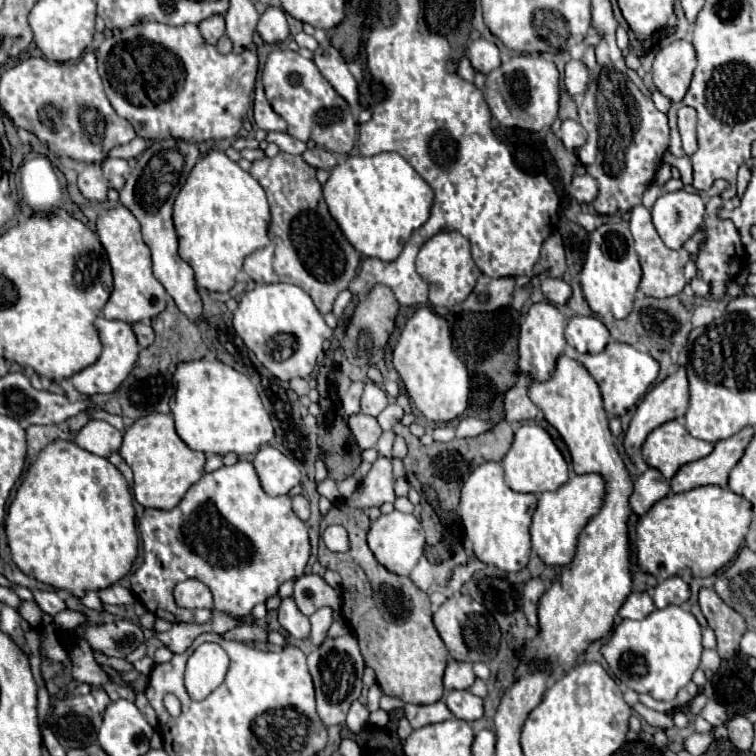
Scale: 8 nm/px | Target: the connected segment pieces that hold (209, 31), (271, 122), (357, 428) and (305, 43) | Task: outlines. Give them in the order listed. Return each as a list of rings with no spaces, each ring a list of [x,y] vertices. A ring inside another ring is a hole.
[[[211,16],[199,24],[201,36],[209,44],[217,44],[217,40],[225,34],[225,20],[221,16]]]
[[[257,82],[254,90],[254,102],[255,108],[253,108],[255,124],[265,130],[265,132],[285,132],[287,130],[287,124],[285,120],[275,114],[275,110],[269,106],[267,98],[265,98],[265,92],[263,92],[263,86],[261,82]]]
[[[353,414],[353,416],[349,416],[347,424],[349,424],[349,428],[351,428],[361,450],[373,448],[377,444],[377,440],[381,436],[381,426],[377,422],[373,422],[371,416],[359,414],[359,418],[357,418],[357,414]],[[361,442],[363,442],[363,446],[361,446]]]
[[[299,32],[297,36],[295,36],[295,42],[299,44],[299,48],[307,48],[307,50],[317,50],[317,46],[319,46],[319,42],[313,38],[313,36],[309,36],[309,34],[305,34],[305,32]]]

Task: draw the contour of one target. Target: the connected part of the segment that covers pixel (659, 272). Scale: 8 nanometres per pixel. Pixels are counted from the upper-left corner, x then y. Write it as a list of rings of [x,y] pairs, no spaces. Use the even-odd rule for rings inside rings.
[[[635,206],[631,212],[631,220],[629,220],[629,230],[633,234],[635,240],[635,252],[639,256],[641,268],[643,268],[643,278],[639,284],[639,290],[645,296],[653,296],[653,298],[667,298],[667,296],[675,296],[677,292],[683,290],[685,284],[689,284],[691,278],[697,276],[697,266],[695,266],[695,258],[697,258],[697,250],[699,244],[705,240],[705,232],[697,232],[679,252],[669,250],[663,240],[659,238],[653,222],[651,222],[651,214],[645,206]]]

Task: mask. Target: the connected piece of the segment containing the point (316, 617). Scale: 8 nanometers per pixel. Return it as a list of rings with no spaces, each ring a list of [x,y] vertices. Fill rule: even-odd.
[[[319,608],[309,620],[311,620],[309,640],[313,646],[319,646],[327,638],[327,630],[333,622],[333,612],[331,612],[331,608]]]

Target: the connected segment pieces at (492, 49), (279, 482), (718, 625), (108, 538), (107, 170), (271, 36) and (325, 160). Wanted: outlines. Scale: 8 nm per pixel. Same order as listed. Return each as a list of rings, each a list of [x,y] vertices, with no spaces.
[[[477,38],[475,42],[469,44],[467,58],[469,58],[471,66],[481,74],[489,74],[491,70],[501,66],[499,48],[493,42],[487,42],[485,38]]]
[[[263,446],[257,452],[257,456],[253,460],[253,466],[259,474],[263,490],[269,496],[287,494],[301,480],[299,468],[285,454],[281,454],[273,446]]]
[[[713,588],[699,590],[699,606],[717,638],[717,652],[721,658],[733,658],[739,652],[739,640],[745,634],[745,618],[729,608]]]
[[[55,440],[49,444],[29,466],[27,476],[9,506],[5,534],[13,562],[21,572],[47,586],[67,590],[77,598],[83,598],[87,590],[99,592],[117,584],[131,570],[139,546],[133,496],[123,474],[107,458],[95,456],[65,440]]]
[[[109,156],[109,158],[105,158],[105,162],[101,166],[103,166],[103,174],[105,174],[109,186],[115,188],[115,190],[121,190],[125,186],[127,178],[129,178],[129,164],[127,164],[127,160]]]
[[[269,6],[265,10],[265,14],[261,14],[261,18],[259,18],[257,32],[263,38],[263,42],[267,42],[267,44],[275,44],[275,42],[287,40],[289,38],[287,14],[281,8]]]
[[[319,146],[313,148],[313,150],[305,150],[303,160],[313,168],[323,168],[323,170],[331,170],[337,164],[333,152],[329,152],[325,148],[319,148]]]

